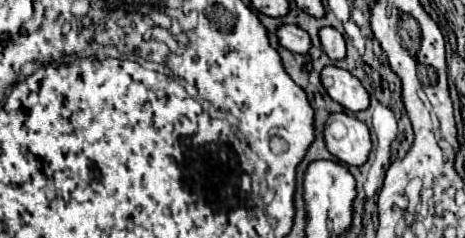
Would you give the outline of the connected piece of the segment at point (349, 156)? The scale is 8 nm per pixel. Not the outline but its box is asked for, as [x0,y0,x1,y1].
[325,113,371,167]

